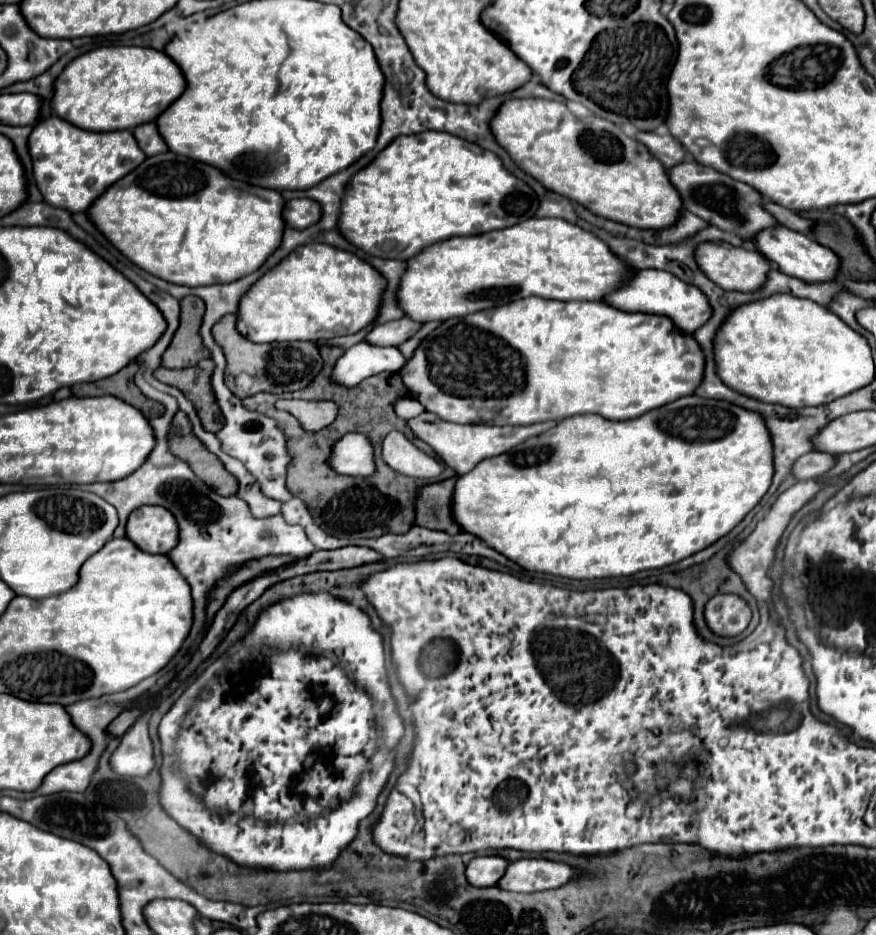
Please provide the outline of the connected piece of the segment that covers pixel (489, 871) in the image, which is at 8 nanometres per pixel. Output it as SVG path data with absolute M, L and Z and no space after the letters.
M496 855L476 857L466 867L466 879L472 887L492 887L502 877L508 861Z

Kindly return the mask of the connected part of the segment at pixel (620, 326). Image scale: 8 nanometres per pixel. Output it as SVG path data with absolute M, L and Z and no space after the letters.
M530 297L530 299L518 299L518 303L508 303L506 307L496 307L494 311L478 311L474 315L466 315L466 319L448 319L430 337L422 341L414 357L400 371L400 377L410 389L412 397L420 401L426 407L426 411L438 415L442 421L452 421L452 423L540 423L546 419L558 421L580 413L598 413L606 419L624 421L624 419L636 419L646 411L658 409L680 397L692 395L702 383L704 363L706 363L704 351L700 343L694 339L694 335L678 331L676 325L664 315L628 313L606 303L554 303L552 299Z

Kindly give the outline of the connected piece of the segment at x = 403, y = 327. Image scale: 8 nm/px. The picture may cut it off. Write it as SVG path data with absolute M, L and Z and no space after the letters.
M402 317L398 321L388 321L388 323L376 325L366 335L366 341L378 343L378 345L402 345L404 341L414 337L420 331L420 327L422 327L422 323L418 323L410 317Z

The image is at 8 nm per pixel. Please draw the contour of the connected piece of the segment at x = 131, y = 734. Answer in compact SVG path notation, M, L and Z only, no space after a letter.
M152 709L122 737L118 749L110 757L110 765L124 777L146 777L154 769L154 747L148 735L148 717Z

